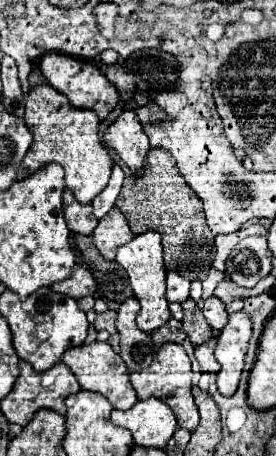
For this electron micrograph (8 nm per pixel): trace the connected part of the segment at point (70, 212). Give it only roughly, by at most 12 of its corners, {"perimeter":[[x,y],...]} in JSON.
{"perimeter":[[64,189],[64,219],[74,233],[90,235],[98,225],[92,205],[80,205]]}

